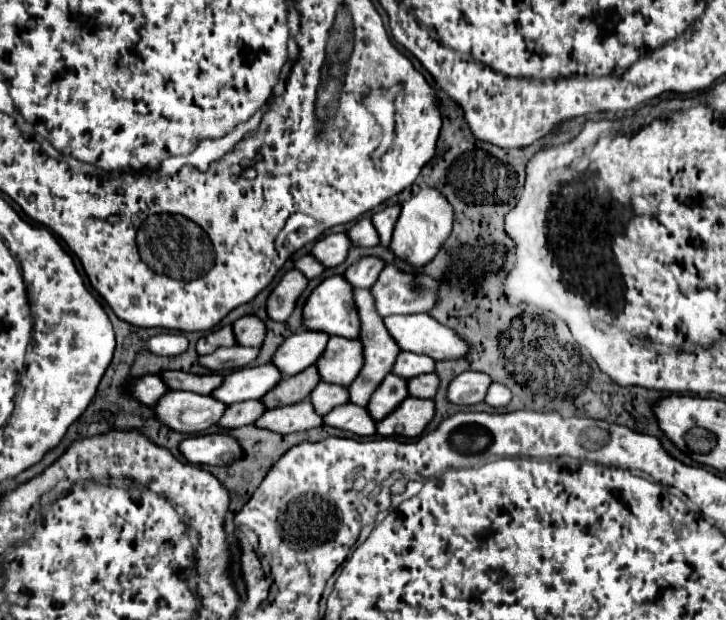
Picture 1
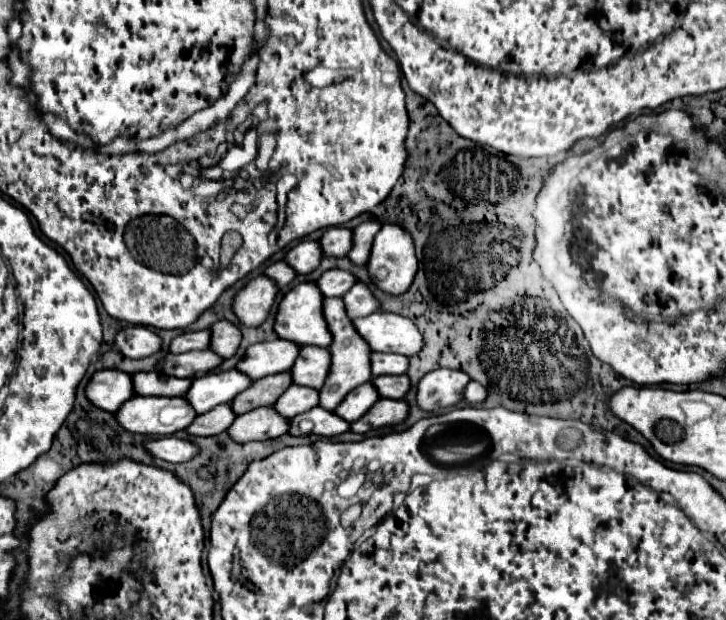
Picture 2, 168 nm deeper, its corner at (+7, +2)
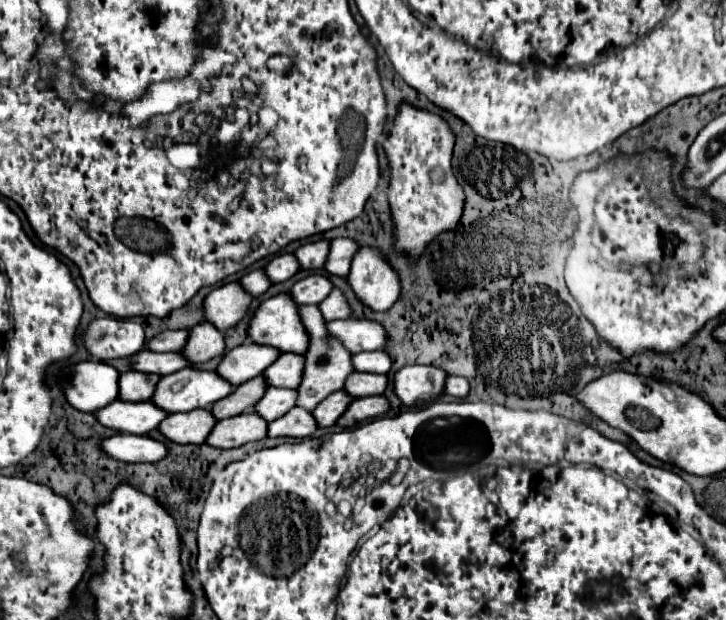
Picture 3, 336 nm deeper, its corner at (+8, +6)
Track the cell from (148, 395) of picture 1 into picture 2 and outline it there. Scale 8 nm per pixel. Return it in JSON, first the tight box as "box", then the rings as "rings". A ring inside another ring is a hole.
{"box":[85,369,133,413],"rings":[[[99,369],[93,373],[93,381],[89,379],[85,387],[85,397],[89,403],[93,403],[97,409],[103,409],[107,413],[115,413],[121,403],[131,399],[133,393],[133,381],[127,373],[117,369]]]}

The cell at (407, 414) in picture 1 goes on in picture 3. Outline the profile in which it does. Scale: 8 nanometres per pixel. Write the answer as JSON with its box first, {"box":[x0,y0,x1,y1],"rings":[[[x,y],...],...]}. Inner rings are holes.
{"box":[338,395,390,427],"rings":[[[378,395],[378,397],[360,397],[360,399],[354,399],[350,403],[350,407],[346,409],[346,413],[338,419],[338,425],[340,427],[356,427],[360,423],[364,423],[366,419],[374,419],[374,417],[380,417],[384,413],[390,411],[390,403],[384,395]]]}

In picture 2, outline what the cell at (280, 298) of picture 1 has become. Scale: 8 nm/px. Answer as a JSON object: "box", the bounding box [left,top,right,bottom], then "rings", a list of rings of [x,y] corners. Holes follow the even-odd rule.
{"box":[231,275,277,327],"rings":[[[259,275],[259,277],[253,277],[233,297],[231,309],[243,325],[259,327],[267,319],[269,309],[275,301],[275,295],[277,295],[277,285],[271,279]]]}

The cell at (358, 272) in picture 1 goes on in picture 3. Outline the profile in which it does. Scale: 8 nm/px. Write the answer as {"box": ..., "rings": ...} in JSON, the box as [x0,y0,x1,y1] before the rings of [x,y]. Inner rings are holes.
{"box":[290,275,334,305],"rings":[[[308,275],[306,279],[294,283],[294,287],[290,289],[292,299],[298,305],[310,305],[310,303],[322,303],[328,293],[334,289],[332,281],[324,275]]]}

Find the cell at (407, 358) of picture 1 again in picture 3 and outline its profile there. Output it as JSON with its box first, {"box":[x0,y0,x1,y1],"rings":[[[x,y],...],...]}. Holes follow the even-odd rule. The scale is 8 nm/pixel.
{"box":[352,351,392,373],"rings":[[[386,351],[356,353],[352,357],[352,363],[356,371],[366,371],[366,373],[388,373],[392,367],[392,359],[388,357]]]}

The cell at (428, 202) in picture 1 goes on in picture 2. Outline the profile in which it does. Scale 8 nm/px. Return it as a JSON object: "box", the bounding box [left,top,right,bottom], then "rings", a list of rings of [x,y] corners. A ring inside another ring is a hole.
{"box":[367,225,417,295],"rings":[[[383,225],[379,229],[379,233],[373,239],[373,247],[371,247],[371,255],[367,261],[367,271],[369,277],[373,281],[373,285],[389,295],[401,295],[409,289],[415,273],[417,273],[417,257],[413,251],[413,241],[409,239],[409,235],[405,235],[401,231],[401,227],[389,227]]]}

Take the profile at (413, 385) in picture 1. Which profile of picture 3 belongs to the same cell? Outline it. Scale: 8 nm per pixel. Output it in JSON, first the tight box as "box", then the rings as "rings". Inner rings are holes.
{"box":[346,373,388,397],"rings":[[[356,373],[350,375],[346,381],[346,391],[352,397],[368,397],[368,395],[382,395],[388,387],[388,377],[378,373]]]}

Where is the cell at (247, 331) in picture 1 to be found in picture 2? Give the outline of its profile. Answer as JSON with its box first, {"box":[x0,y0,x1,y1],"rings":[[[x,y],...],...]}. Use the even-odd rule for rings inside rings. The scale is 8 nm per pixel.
{"box":[211,321,241,359],"rings":[[[217,321],[211,325],[211,351],[215,351],[221,359],[229,359],[235,355],[241,343],[239,329],[229,321]]]}

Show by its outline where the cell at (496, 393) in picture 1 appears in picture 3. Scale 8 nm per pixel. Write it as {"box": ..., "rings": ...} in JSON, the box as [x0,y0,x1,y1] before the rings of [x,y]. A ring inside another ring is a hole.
{"box":[446,377,470,397],"rings":[[[448,377],[446,379],[446,393],[454,395],[454,397],[466,397],[468,391],[470,391],[468,379],[460,379],[460,377]]]}

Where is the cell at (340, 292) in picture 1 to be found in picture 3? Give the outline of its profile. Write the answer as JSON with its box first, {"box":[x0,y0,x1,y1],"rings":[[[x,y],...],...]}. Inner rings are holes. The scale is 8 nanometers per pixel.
{"box":[248,293,308,353],"rings":[[[278,293],[258,307],[250,319],[248,335],[254,343],[272,345],[282,353],[308,351],[308,331],[298,315],[300,305],[292,303],[288,293]]]}

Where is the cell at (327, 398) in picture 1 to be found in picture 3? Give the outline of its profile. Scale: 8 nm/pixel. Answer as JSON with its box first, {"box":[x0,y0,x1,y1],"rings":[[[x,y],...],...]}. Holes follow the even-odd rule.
{"box":[254,387,296,421],"rings":[[[268,387],[260,403],[254,407],[266,421],[274,421],[280,415],[288,413],[296,405],[296,389],[278,389]]]}

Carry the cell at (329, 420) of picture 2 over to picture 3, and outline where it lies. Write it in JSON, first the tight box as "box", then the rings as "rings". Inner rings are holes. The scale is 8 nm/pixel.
{"box":[268,407,316,437],"rings":[[[294,407],[268,425],[268,437],[310,437],[316,429],[314,415],[304,407]]]}

